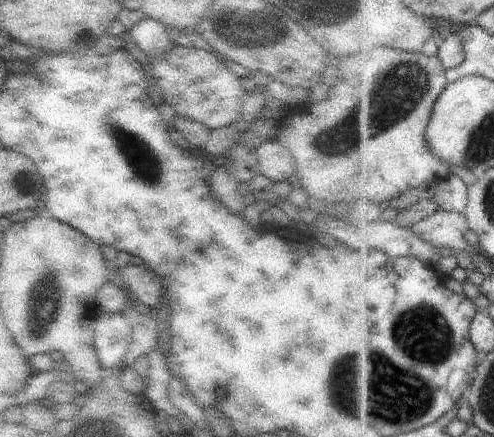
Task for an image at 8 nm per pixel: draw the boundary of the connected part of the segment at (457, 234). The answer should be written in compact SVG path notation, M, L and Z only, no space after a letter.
M441 210L433 216L429 216L422 222L417 222L409 227L421 240L436 245L437 247L449 247L456 252L476 250L467 240L469 222L464 214L457 214L447 210Z

